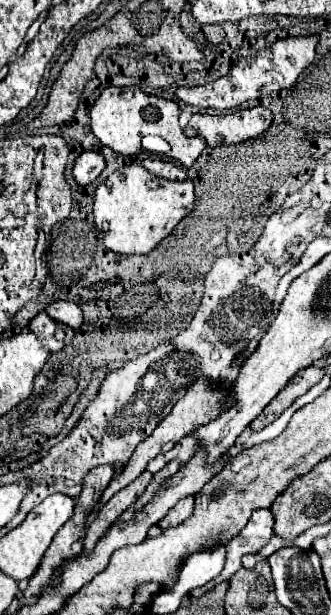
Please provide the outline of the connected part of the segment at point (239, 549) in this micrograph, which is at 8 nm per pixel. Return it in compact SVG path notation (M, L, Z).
M256 509L250 517L250 521L246 523L246 527L228 543L228 557L226 557L226 565L224 565L222 573L216 579L212 579L208 585L194 589L192 595L200 597L214 585L228 581L242 567L242 561L240 561L242 555L257 554L270 541L272 533L274 533L272 525L274 525L274 521L272 521L270 509Z

